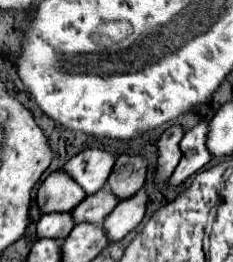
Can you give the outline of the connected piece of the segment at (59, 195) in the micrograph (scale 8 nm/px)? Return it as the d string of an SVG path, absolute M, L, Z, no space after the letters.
M64 170L52 172L38 188L38 206L42 212L70 212L86 196L86 192L74 184Z

